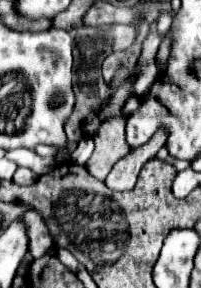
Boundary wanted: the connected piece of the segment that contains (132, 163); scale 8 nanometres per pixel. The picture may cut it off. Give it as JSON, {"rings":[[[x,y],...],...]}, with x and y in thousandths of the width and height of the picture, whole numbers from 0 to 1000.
{"rings":[[[791,455],[781,469],[761,469],[761,483],[741,483],[741,497],[711,497],[701,510],[652,517],[642,538],[602,545],[602,552],[562,573],[562,587],[552,587],[552,601],[532,608],[522,635],[532,635],[552,656],[572,656],[572,663],[642,663],[642,656],[662,656],[672,635],[682,635],[682,608],[692,608],[701,580],[711,580],[751,545],[781,538],[781,524],[821,503],[821,483],[831,483],[831,476],[821,476],[821,455]]]}

